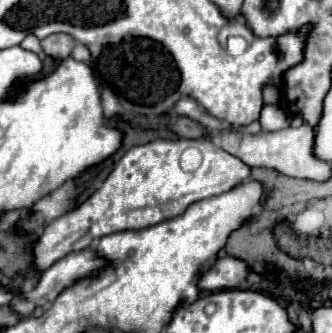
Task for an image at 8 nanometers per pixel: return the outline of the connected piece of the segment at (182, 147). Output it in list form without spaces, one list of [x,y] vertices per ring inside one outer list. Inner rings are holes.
[[[156,139],[148,145],[132,147],[116,163],[114,171],[92,197],[88,197],[74,211],[54,219],[50,225],[44,227],[38,243],[32,245],[34,267],[38,271],[44,271],[58,259],[88,249],[104,235],[124,229],[138,231],[178,217],[188,209],[188,205],[226,193],[248,181],[248,177],[250,167],[244,165],[238,157],[232,157],[224,149],[216,147],[210,139]],[[184,157],[186,160],[182,165],[181,160]]]

